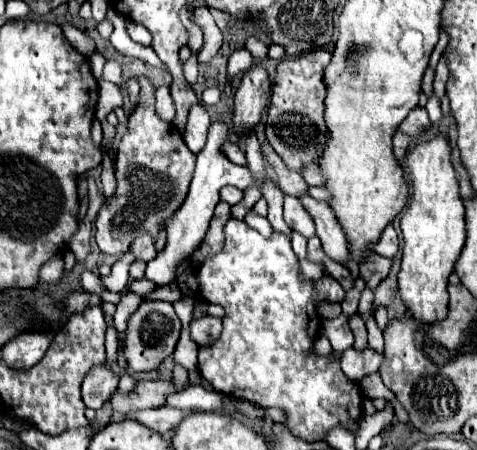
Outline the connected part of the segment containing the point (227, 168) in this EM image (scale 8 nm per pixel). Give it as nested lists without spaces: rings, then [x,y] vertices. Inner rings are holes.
[[[213,120],[209,126],[209,134],[207,134],[207,142],[203,146],[203,150],[197,154],[197,166],[195,166],[195,174],[189,186],[189,194],[185,200],[185,206],[181,206],[177,210],[177,216],[173,216],[173,220],[169,222],[167,228],[167,244],[163,248],[163,252],[159,252],[149,264],[147,264],[147,272],[145,278],[155,282],[157,286],[169,284],[175,280],[175,268],[183,258],[189,258],[195,248],[201,244],[201,240],[205,238],[207,230],[209,230],[209,222],[213,216],[213,210],[219,202],[219,190],[223,186],[237,186],[239,190],[251,188],[257,184],[257,180],[253,178],[249,166],[239,166],[233,164],[225,154],[223,154],[223,144],[229,142],[229,126],[223,120]]]

